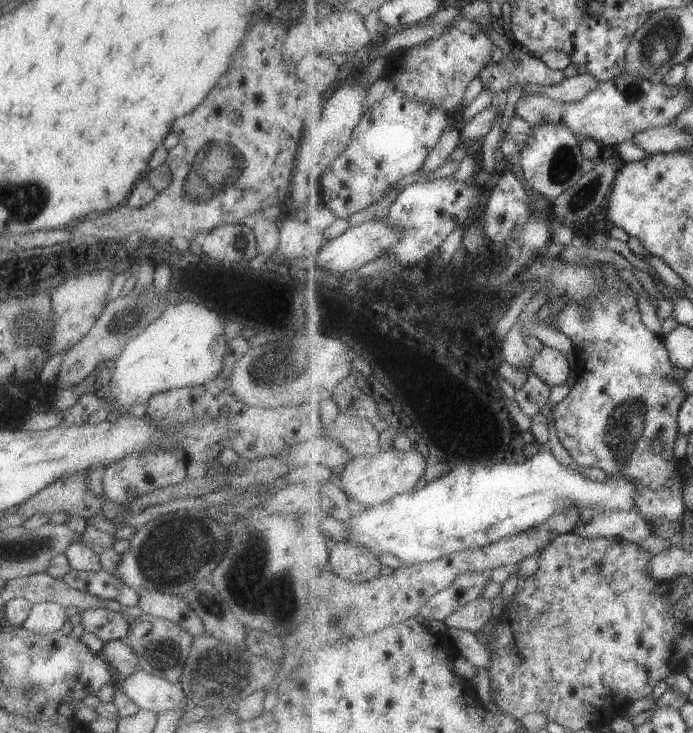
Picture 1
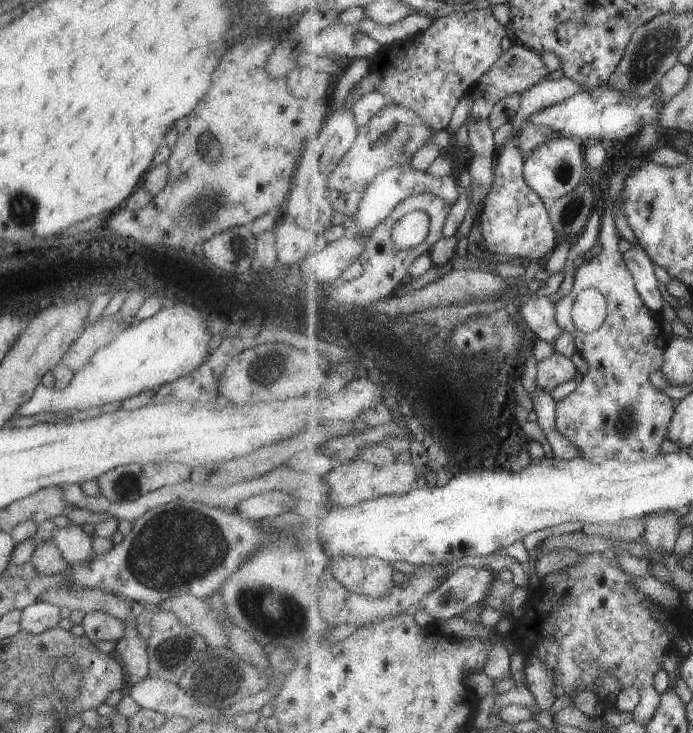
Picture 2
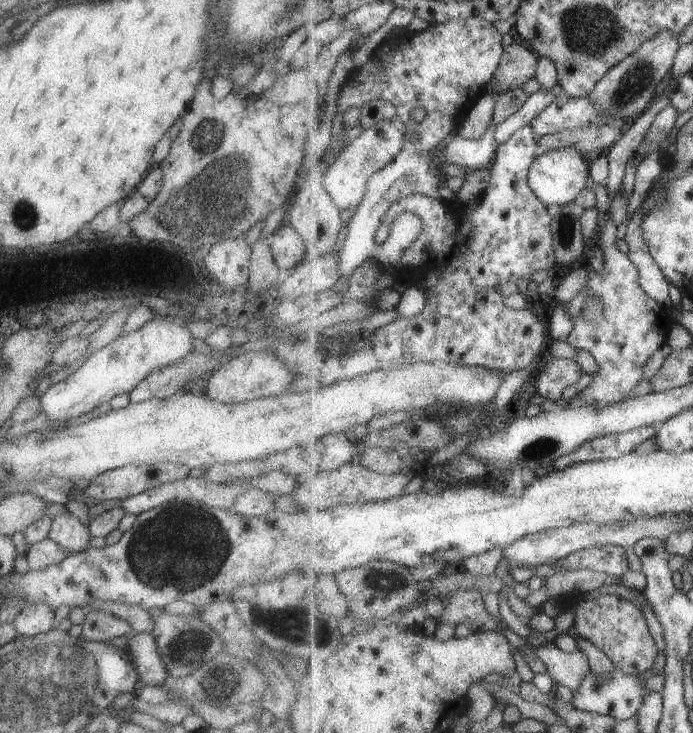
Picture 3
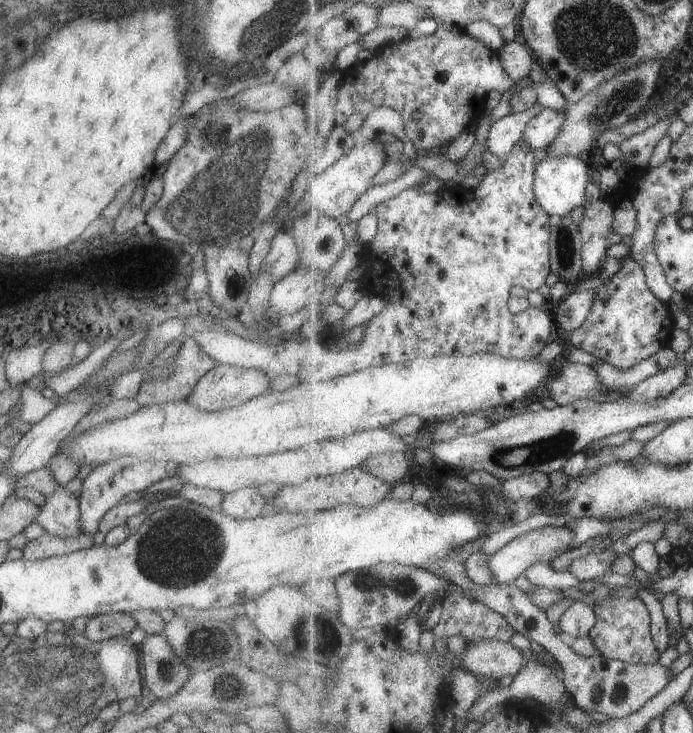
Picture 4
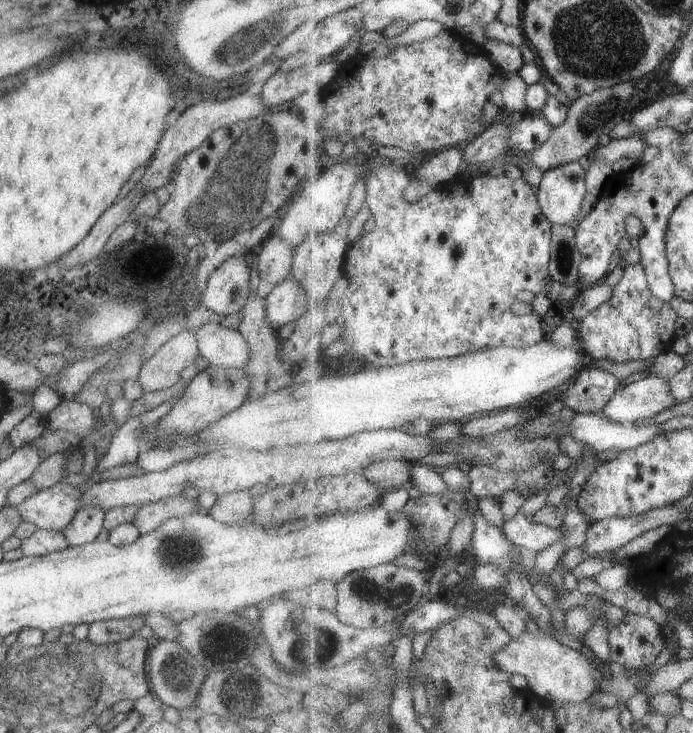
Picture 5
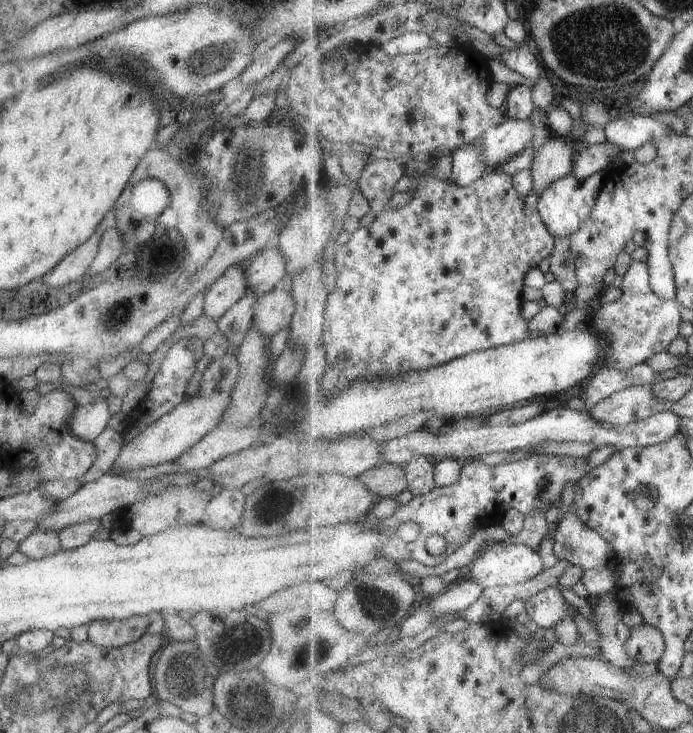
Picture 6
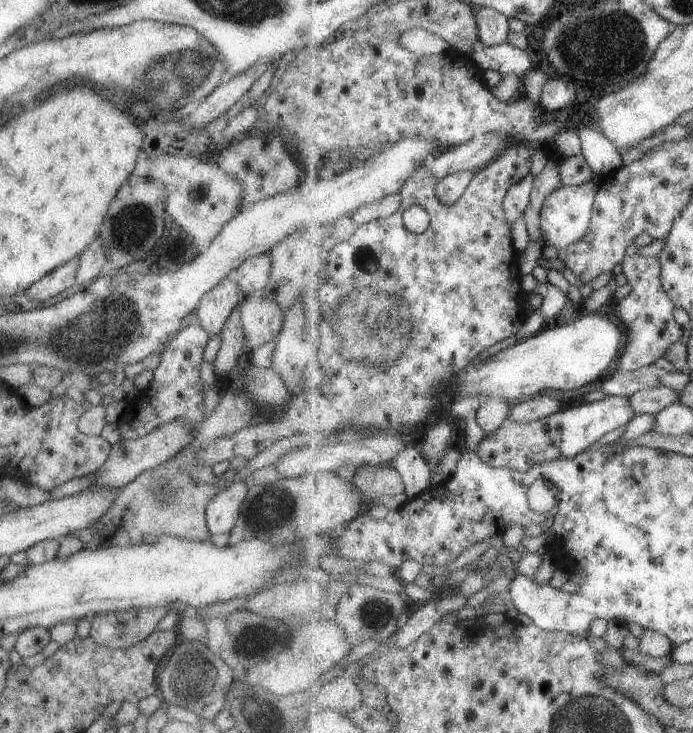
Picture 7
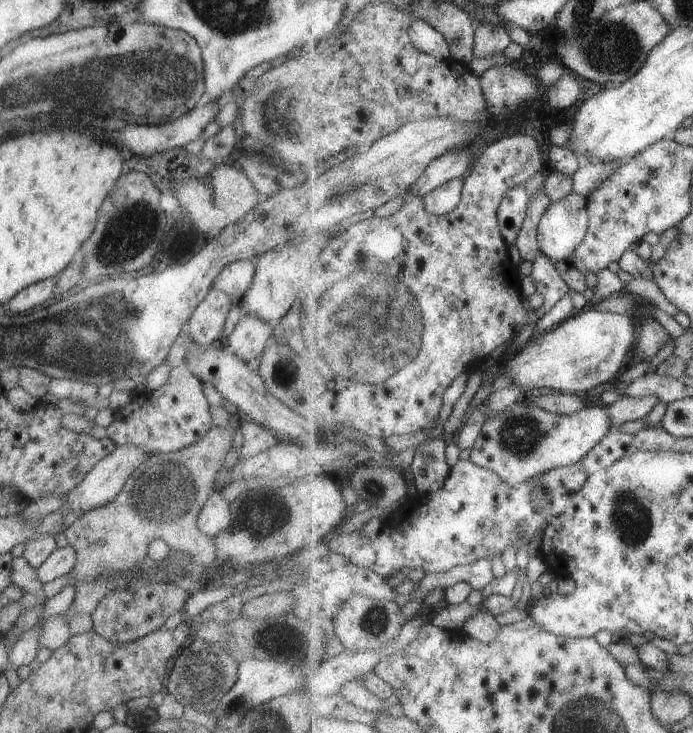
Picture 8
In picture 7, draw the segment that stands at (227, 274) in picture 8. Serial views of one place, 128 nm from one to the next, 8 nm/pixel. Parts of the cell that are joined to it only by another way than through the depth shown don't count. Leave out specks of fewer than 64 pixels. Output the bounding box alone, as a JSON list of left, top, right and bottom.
[226,254,271,297]

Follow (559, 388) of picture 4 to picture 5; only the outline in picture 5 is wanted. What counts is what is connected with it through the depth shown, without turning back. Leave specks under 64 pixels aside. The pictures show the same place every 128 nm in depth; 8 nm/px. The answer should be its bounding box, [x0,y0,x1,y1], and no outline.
[561,366,621,413]

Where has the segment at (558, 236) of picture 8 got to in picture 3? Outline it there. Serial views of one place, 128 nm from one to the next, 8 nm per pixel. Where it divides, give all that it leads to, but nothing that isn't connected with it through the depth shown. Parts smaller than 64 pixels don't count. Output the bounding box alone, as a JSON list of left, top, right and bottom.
[529,146,590,207]

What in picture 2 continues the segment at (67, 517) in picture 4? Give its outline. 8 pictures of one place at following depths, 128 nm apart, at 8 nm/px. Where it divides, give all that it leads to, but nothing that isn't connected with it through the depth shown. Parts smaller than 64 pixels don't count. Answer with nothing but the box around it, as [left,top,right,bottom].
[49,526,94,566]

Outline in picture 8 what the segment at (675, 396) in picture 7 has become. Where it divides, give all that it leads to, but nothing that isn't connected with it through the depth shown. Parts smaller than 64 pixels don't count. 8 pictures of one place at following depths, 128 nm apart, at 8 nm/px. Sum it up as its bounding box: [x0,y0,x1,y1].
[609,396,658,427]

